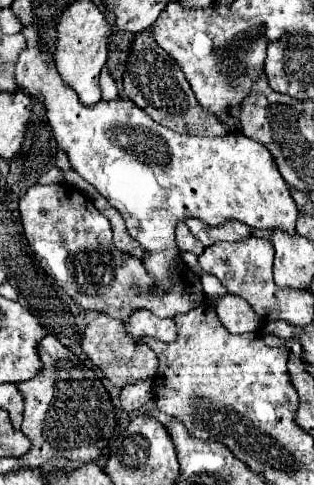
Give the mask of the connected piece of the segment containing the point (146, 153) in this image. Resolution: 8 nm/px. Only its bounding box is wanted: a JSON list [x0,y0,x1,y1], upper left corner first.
[16,25,298,289]

